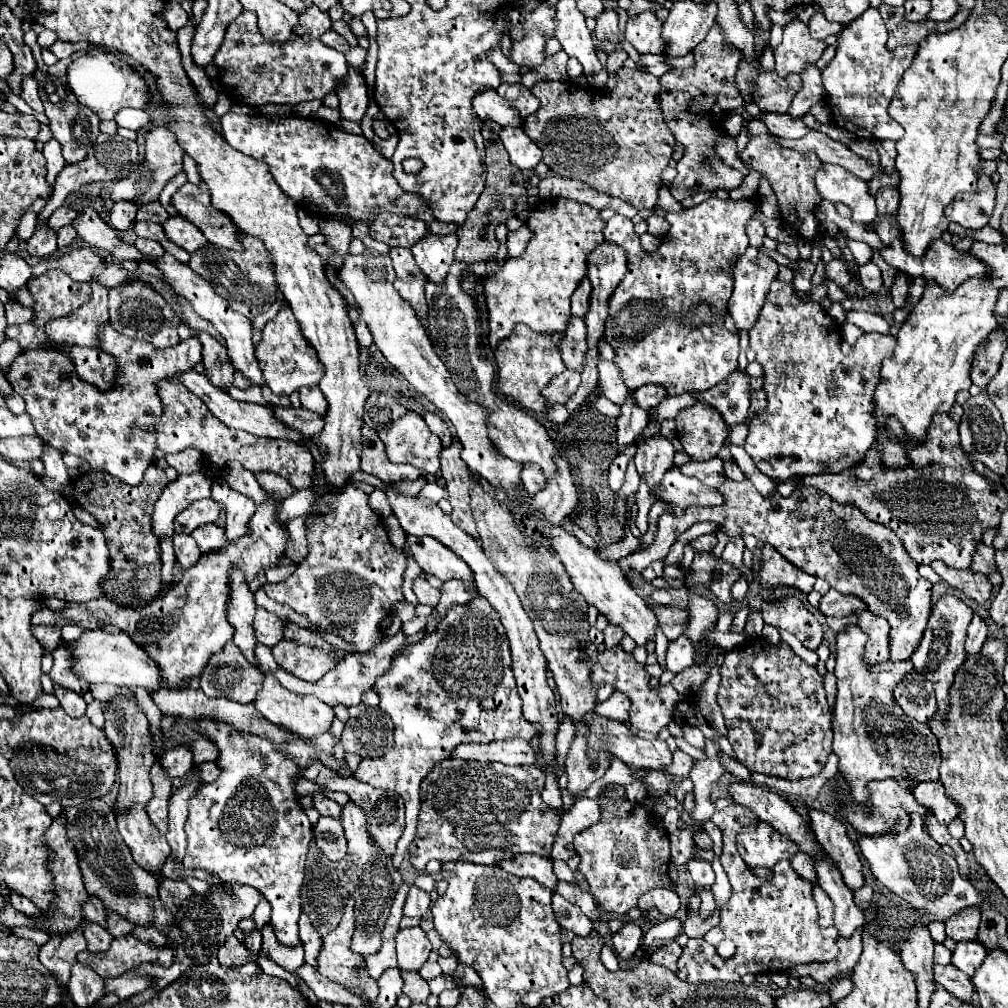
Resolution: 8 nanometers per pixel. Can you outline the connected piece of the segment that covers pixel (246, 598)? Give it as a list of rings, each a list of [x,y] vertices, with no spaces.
[[[231,572],[231,602],[227,606],[227,620],[231,626],[235,626],[233,642],[239,646],[239,650],[245,654],[245,658],[253,664],[253,652],[255,652],[255,634],[253,634],[253,618],[255,618],[255,600],[245,584],[245,578],[241,572]]]

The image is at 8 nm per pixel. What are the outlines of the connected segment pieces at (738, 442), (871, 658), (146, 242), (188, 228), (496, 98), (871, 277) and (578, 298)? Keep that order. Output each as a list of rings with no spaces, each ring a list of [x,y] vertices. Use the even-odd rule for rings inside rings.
[[[745,422],[745,424],[739,424],[739,426],[733,426],[733,428],[731,428],[727,446],[729,446],[729,444],[735,444],[735,446],[743,446],[745,438],[747,438],[747,422]]]
[[[859,610],[859,626],[869,634],[869,642],[865,644],[865,662],[875,664],[875,662],[885,662],[889,660],[889,626],[885,618],[879,618],[871,614],[869,610]]]
[[[137,238],[137,240],[135,240],[135,246],[139,248],[141,254],[147,256],[147,260],[159,258],[159,256],[163,256],[163,252],[165,252],[165,250],[161,248],[161,244],[157,244],[155,240],[149,240],[149,238]]]
[[[169,216],[163,224],[163,230],[171,242],[185,248],[187,252],[193,252],[207,244],[207,238],[201,234],[199,228],[195,228],[187,218],[183,216]]]
[[[485,90],[477,94],[473,100],[473,108],[483,122],[491,120],[499,126],[523,126],[523,118],[519,116],[519,112],[495,90]]]
[[[867,262],[867,264],[859,266],[859,280],[861,280],[861,286],[867,292],[877,292],[881,288],[881,284],[883,284],[881,282],[881,272],[873,262]]]
[[[583,278],[579,286],[575,288],[575,294],[571,298],[571,314],[573,316],[585,316],[589,310],[589,294],[591,294],[591,284],[589,278]]]

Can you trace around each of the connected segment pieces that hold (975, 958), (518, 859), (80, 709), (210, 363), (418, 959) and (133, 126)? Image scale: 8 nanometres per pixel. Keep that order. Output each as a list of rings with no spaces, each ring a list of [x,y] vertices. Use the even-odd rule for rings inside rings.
[[[977,940],[973,942],[957,942],[955,950],[953,950],[953,960],[951,964],[959,970],[963,970],[965,974],[973,976],[975,970],[981,966],[985,958],[985,946]]]
[[[517,854],[515,858],[503,860],[499,862],[499,866],[511,874],[517,876],[531,876],[535,878],[539,884],[543,884],[545,888],[555,888],[557,878],[553,874],[551,868],[551,860],[543,858],[543,856],[535,856],[535,854]]]
[[[55,686],[55,696],[59,698],[61,702],[61,708],[73,716],[73,718],[79,718],[85,714],[85,708],[87,708],[87,702],[83,700],[81,694],[75,694],[73,690],[63,690],[61,686]]]
[[[197,332],[197,338],[203,344],[203,366],[209,382],[221,388],[231,386],[235,368],[227,356],[227,348],[207,332]]]
[[[421,926],[399,930],[395,942],[401,970],[419,970],[431,952],[431,942]]]
[[[127,108],[127,110],[121,110],[119,116],[115,116],[115,122],[117,126],[123,126],[123,128],[129,128],[129,130],[139,130],[139,128],[145,128],[152,125],[150,116],[143,110],[133,110],[133,108]]]

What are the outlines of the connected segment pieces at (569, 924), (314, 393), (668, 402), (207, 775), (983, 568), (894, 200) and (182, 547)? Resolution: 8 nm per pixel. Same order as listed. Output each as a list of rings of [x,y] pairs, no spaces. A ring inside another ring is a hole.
[[[553,894],[553,912],[557,916],[559,926],[567,928],[575,934],[589,934],[593,928],[593,922],[581,912],[581,908],[567,902],[559,894]]]
[[[317,386],[299,390],[299,396],[301,396],[303,408],[307,408],[311,412],[317,412],[319,416],[323,416],[327,412],[327,400],[323,398],[323,394],[321,394],[321,390]]]
[[[675,394],[675,396],[667,396],[659,406],[657,406],[657,416],[659,416],[659,420],[665,420],[665,418],[675,418],[677,416],[677,412],[681,410],[681,408],[685,408],[685,406],[691,406],[691,404],[695,404],[697,400],[693,398],[693,396],[689,396],[689,394]]]
[[[203,762],[203,766],[201,766],[201,776],[203,776],[203,782],[213,782],[213,780],[219,776],[219,766],[217,766],[217,762]]]
[[[979,542],[977,545],[977,550],[973,554],[973,562],[971,562],[971,568],[975,572],[983,572],[983,574],[991,574],[993,570],[997,570],[995,566],[995,550],[985,546],[983,542]]]
[[[881,188],[877,194],[877,210],[879,214],[895,214],[899,208],[899,192],[897,188]]]
[[[175,534],[173,536],[173,548],[175,548],[177,562],[181,564],[183,570],[189,570],[195,562],[199,562],[201,550],[199,550],[197,542],[191,536],[187,536],[187,534]]]

